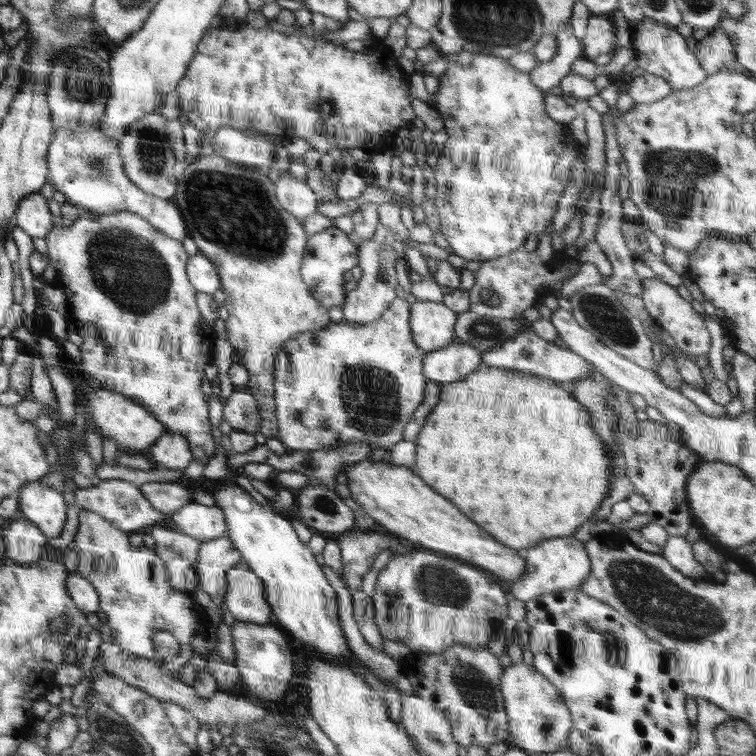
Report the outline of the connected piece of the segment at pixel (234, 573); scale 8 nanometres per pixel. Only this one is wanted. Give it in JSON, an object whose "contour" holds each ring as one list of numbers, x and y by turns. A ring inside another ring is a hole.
{"contour":[[245,562,231,568,226,575,228,588,225,604,235,620,265,625,270,623,270,605,267,603,262,580]]}

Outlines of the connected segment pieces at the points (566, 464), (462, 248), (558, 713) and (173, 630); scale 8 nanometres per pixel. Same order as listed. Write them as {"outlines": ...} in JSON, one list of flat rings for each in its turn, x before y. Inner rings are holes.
{"outlines":[[[481,364,474,373,463,380,441,385,440,401,426,418,425,425,421,428,415,442,417,446,415,474,438,494,454,502,462,510,462,514,474,520,482,530,490,532,496,540,500,540,502,544,519,553,543,540,574,534,582,522,590,521,595,516,595,512,609,492,608,481,610,481,610,465,613,460,609,457,609,450,602,439,595,434,588,410,582,404,578,404,560,384,544,377,522,374,514,370,490,368]],[[466,51,449,55,444,54,443,56,447,66,446,71,438,77,439,88,435,93,435,99,437,100,436,110,442,116,443,128,448,133,448,141,441,152,442,157,438,160,438,166,434,168,433,172,434,178,436,178,436,197,434,201,439,212,440,230,448,241,449,250,454,251,453,254,462,256,468,261,490,261,518,250,518,248,524,246,526,238,530,234,538,235,548,228,554,214,556,214,558,201,570,182,572,168,581,145,574,139,568,124,556,122,548,116,544,104,544,92,532,84,530,75,514,68,508,59]],[[512,663,503,669,500,683,509,724,509,745,520,747,530,754,553,753,567,747,567,738,573,729,569,708,564,704,559,690,540,674,533,665]],[[80,508,78,518,78,530,73,540,77,558,76,572,94,585,99,596,99,611,106,613,107,626,111,628,115,643,131,655,158,661,153,636,155,632,164,630,170,632,179,644,179,651,175,657,168,657,164,662,159,659,167,670,179,671,188,661,198,662,191,647,191,640,201,630,205,630,199,620,201,609,192,603,189,593,175,590,175,587,169,583,165,562,156,554,154,548,146,547,144,544,140,548,134,548,130,544,129,533,118,530,98,513]]]}

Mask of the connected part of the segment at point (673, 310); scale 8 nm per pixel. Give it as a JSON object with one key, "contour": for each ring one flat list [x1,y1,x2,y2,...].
{"contour":[[658,277,647,278,643,281,641,297,655,324,668,332,678,349,688,352,688,355,693,358,708,354,711,347,711,336,706,329,704,317,692,307,691,302,686,301,676,291,676,287,667,284]]}

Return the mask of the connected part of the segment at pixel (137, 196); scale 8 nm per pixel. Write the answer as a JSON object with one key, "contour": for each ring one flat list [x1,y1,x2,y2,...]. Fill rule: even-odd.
{"contour":[[58,129,54,140,49,143,47,169,47,180,52,182,57,196,62,201,79,206,88,213,135,212,170,238,181,241,187,236,182,215,175,203,138,188,130,177,126,176,119,141,102,136,98,129,88,132]]}

